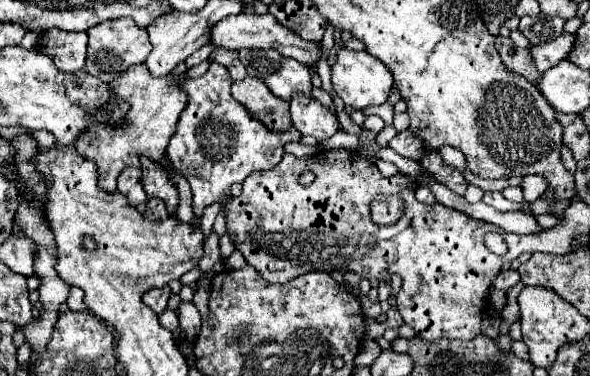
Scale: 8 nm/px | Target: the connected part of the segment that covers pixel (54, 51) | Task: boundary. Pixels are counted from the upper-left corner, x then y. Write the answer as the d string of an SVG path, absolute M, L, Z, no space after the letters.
M48 29L40 39L40 51L48 55L60 71L72 73L84 69L86 43L88 43L86 33Z

